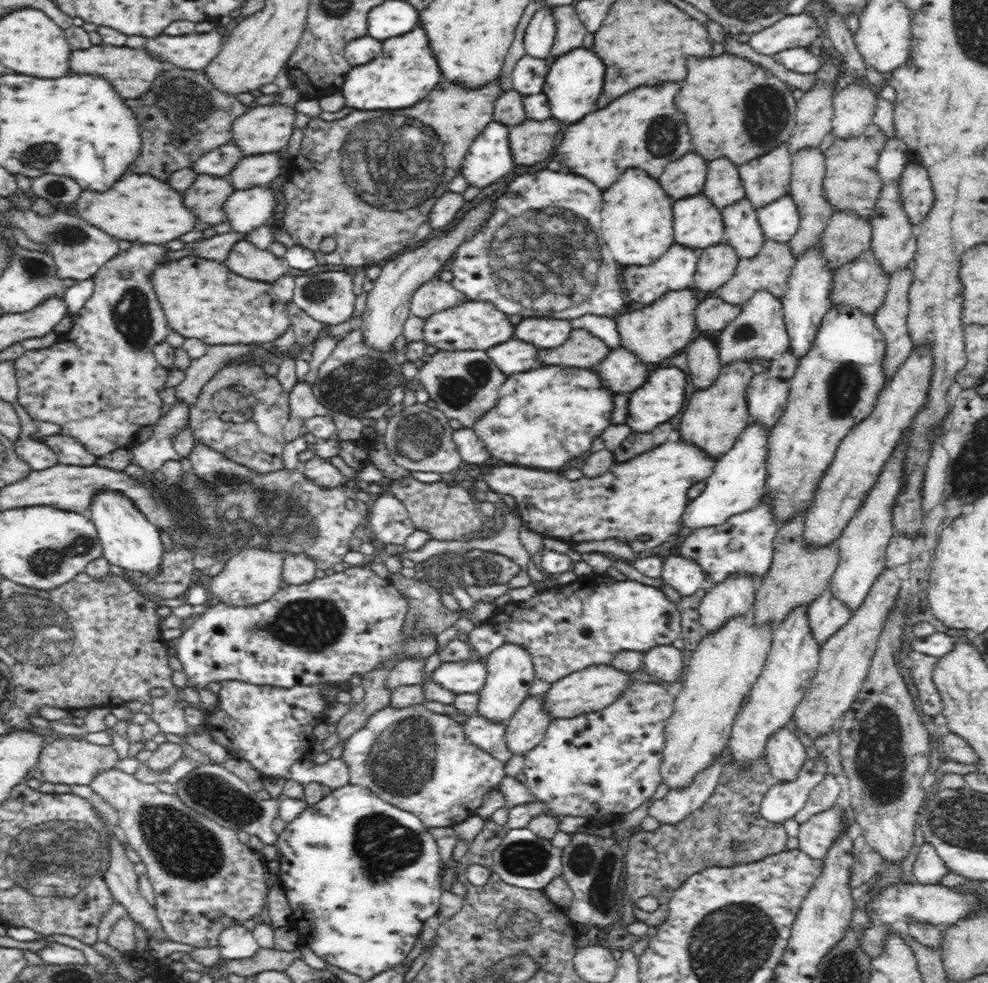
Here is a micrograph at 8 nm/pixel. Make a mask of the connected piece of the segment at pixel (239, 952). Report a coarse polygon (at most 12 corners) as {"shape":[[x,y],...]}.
{"shape":[[244,926],[220,934],[221,958],[252,958],[260,950]]}

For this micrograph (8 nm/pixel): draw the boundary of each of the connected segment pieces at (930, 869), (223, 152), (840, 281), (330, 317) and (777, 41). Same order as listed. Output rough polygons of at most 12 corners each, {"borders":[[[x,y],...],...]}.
{"borders":[[[935,846],[919,847],[912,868],[912,881],[939,882],[949,874]],[[229,143],[192,165],[199,174],[226,177],[243,158]],[[871,247],[834,270],[833,304],[874,314],[890,274]],[[347,271],[294,276],[292,301],[323,325],[352,317]],[[807,11],[788,15],[750,36],[766,56],[813,49],[821,28]]]}

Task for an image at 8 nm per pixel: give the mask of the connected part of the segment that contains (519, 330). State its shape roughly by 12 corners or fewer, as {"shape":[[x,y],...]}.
{"shape":[[525,317],[514,336],[540,348],[568,340],[570,320]]}

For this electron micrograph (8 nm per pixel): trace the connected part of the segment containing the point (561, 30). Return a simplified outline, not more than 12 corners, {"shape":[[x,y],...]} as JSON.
{"shape":[[554,8],[552,60],[583,46],[589,31],[576,12]]}

